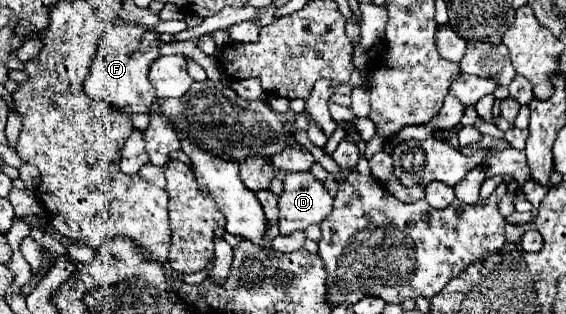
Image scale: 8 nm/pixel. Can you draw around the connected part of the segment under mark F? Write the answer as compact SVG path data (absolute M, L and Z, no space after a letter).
M118 23L100 37L96 57L90 65L90 73L84 79L84 91L94 99L112 103L120 111L126 111L130 117L134 115L134 111L148 113L156 99L154 87L148 81L148 71L158 57L160 57L158 33L142 25Z

